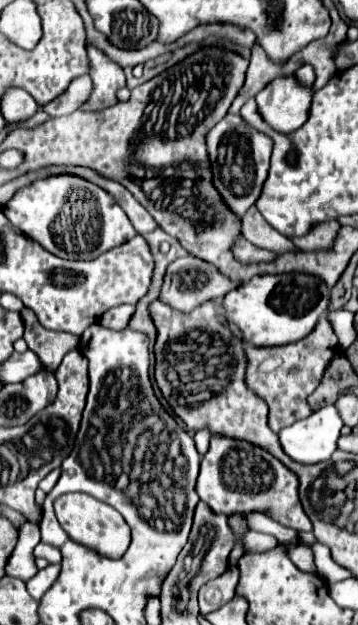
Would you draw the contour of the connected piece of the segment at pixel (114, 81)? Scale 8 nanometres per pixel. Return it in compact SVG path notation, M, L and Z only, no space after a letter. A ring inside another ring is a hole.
M91 46L89 60L91 60L91 80L93 80L93 94L89 102L81 110L101 110L117 104L117 90L125 86L123 68L113 62L103 50Z

